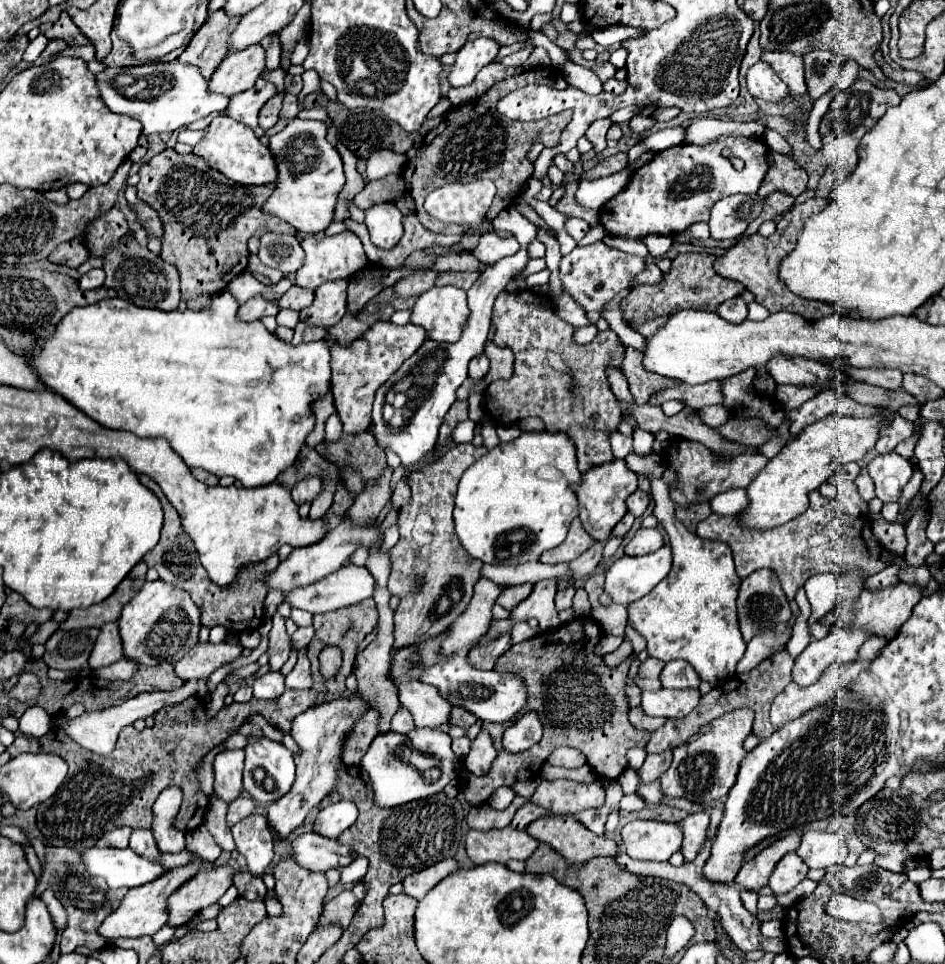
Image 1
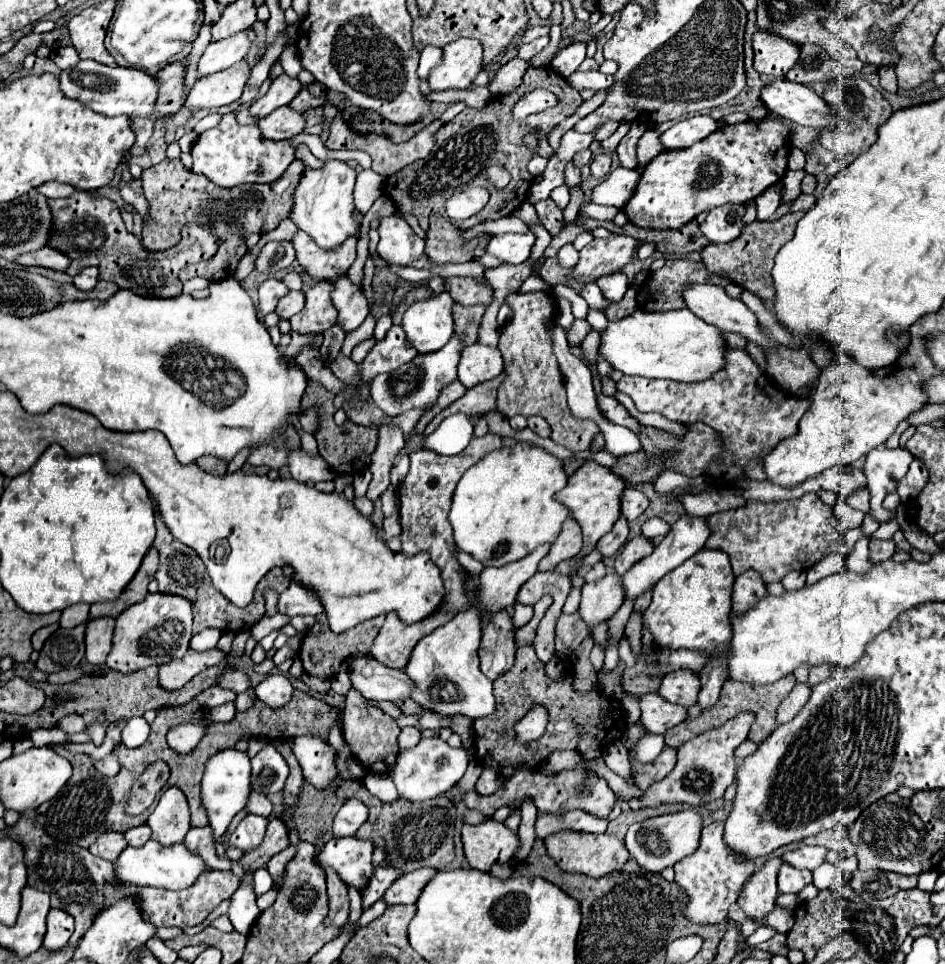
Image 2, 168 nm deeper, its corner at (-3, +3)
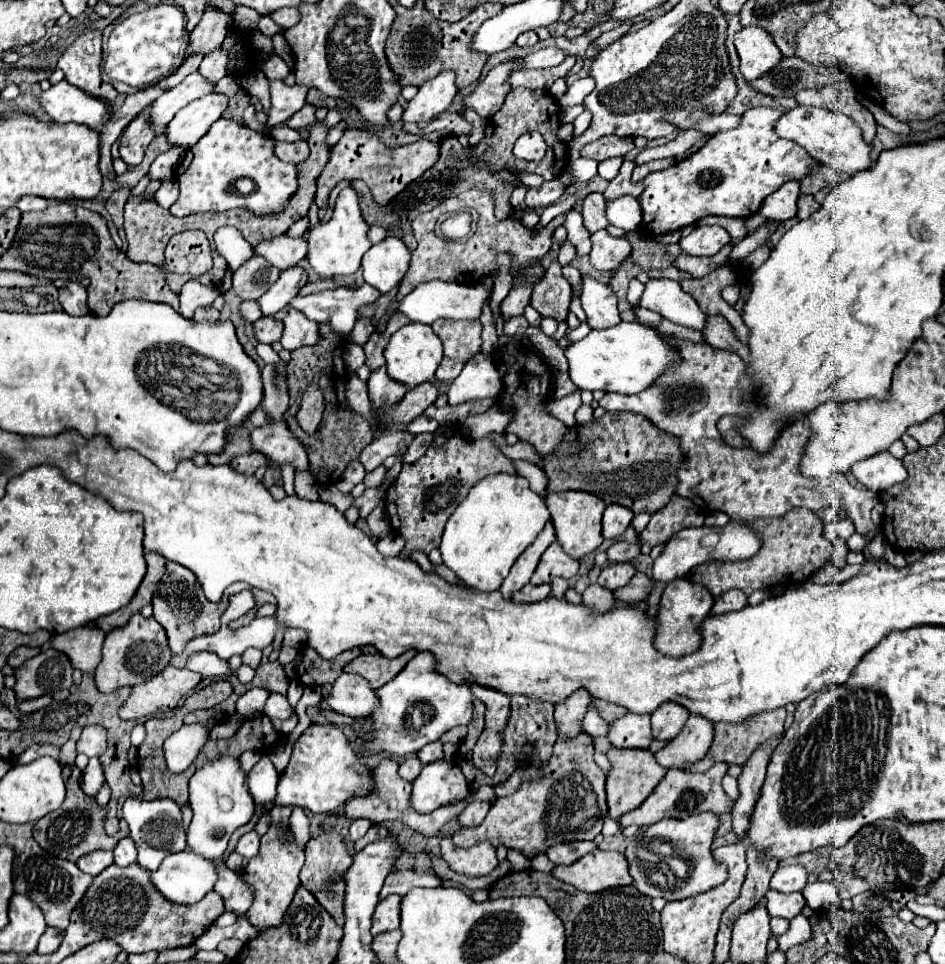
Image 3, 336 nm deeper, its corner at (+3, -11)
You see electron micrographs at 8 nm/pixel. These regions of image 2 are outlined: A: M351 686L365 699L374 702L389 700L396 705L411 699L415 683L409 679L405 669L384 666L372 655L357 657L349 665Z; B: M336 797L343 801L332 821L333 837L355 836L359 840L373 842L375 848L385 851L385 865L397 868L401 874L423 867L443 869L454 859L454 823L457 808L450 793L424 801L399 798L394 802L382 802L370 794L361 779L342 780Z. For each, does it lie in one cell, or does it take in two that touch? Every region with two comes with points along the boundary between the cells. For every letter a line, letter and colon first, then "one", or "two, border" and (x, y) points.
A: one
B: two, border (343, 801), (349, 797), (356, 797), (367, 807), (367, 817), (359, 826), (355, 835)

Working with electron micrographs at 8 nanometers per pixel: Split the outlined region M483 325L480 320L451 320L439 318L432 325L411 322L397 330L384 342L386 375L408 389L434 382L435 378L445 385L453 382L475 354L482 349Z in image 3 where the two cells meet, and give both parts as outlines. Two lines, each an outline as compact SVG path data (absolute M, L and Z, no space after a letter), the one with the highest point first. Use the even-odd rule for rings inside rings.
M439 318L431 327L443 345L443 358L435 372L435 378L448 385L460 375L463 366L481 351L483 325L479 319Z
M411 322L397 330L384 342L384 359L386 375L394 382L401 383L408 389L420 384L434 382L434 372L443 358L443 345L431 325Z

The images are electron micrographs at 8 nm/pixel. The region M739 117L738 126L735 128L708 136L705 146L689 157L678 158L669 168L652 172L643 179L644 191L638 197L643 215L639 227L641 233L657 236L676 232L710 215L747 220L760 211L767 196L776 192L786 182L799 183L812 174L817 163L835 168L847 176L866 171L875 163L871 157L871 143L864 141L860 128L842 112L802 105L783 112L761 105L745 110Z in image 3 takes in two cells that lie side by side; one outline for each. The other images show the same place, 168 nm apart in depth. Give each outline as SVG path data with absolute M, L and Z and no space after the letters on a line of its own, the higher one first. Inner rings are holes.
M763 105L745 110L739 115L740 120L735 128L708 136L705 146L689 157L678 158L669 168L648 174L642 181L644 191L638 197L643 215L640 232L650 236L676 232L710 215L747 220L760 211L767 196L776 192L786 182L799 183L812 174L817 161L798 144L779 138L778 134L775 134L775 123L782 114L780 109Z
M797 105L783 112L775 123L775 134L801 146L817 163L835 168L847 176L866 171L875 163L871 157L871 143L864 141L860 128L842 112Z

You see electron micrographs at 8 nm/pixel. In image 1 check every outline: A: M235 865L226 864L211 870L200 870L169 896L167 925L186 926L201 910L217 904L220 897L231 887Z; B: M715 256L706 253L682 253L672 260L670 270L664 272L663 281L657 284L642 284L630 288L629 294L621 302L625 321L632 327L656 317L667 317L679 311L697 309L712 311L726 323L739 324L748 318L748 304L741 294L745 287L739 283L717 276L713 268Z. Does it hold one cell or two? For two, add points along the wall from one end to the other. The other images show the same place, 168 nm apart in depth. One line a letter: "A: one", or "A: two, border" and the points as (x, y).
A: one
B: two, border (740, 296), (733, 296), (720, 302), (713, 309), (714, 311)

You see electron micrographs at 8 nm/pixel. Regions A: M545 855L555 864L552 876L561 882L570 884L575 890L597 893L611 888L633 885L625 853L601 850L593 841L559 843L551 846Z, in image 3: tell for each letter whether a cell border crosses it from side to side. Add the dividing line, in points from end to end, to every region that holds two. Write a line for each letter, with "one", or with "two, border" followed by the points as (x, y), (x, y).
A: two, border (596, 848), (569, 865), (561, 864), (555, 866)

